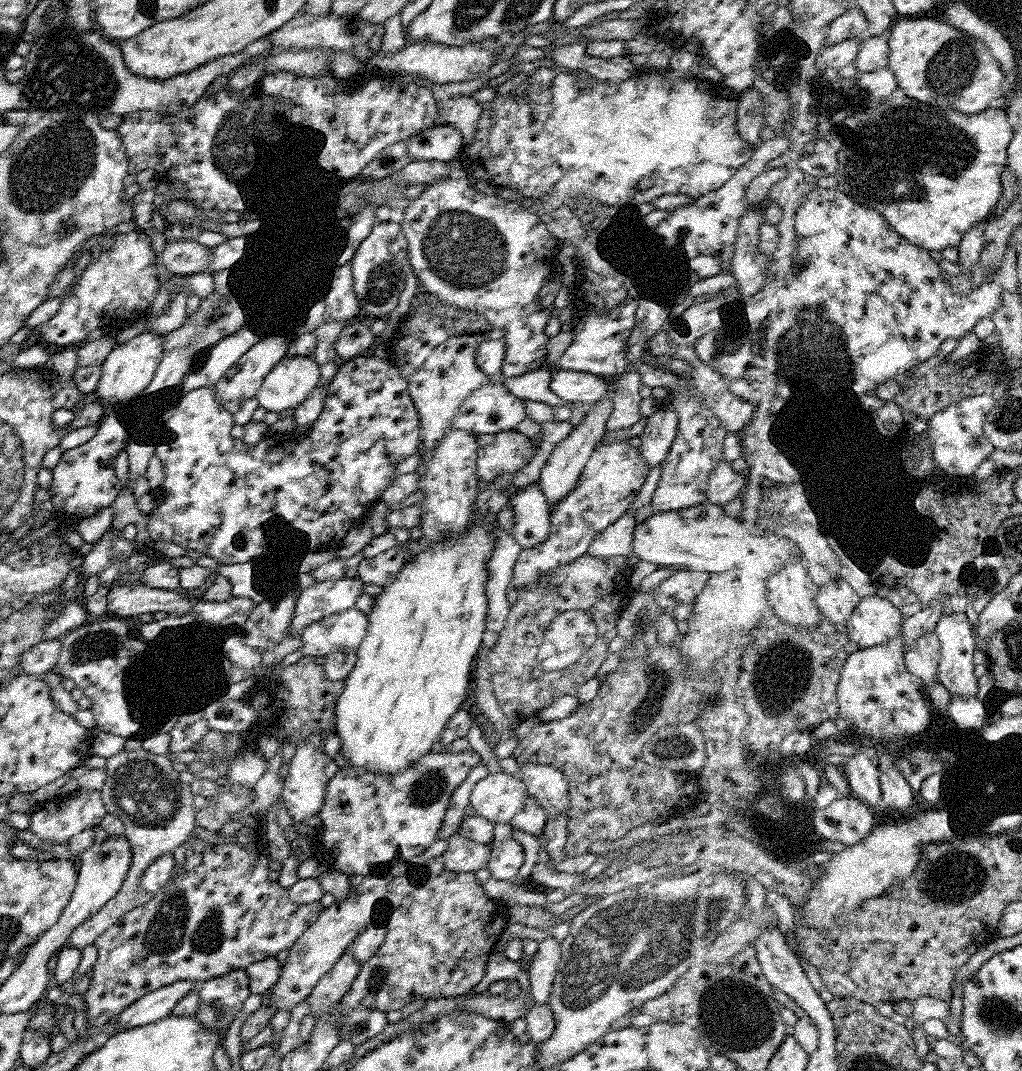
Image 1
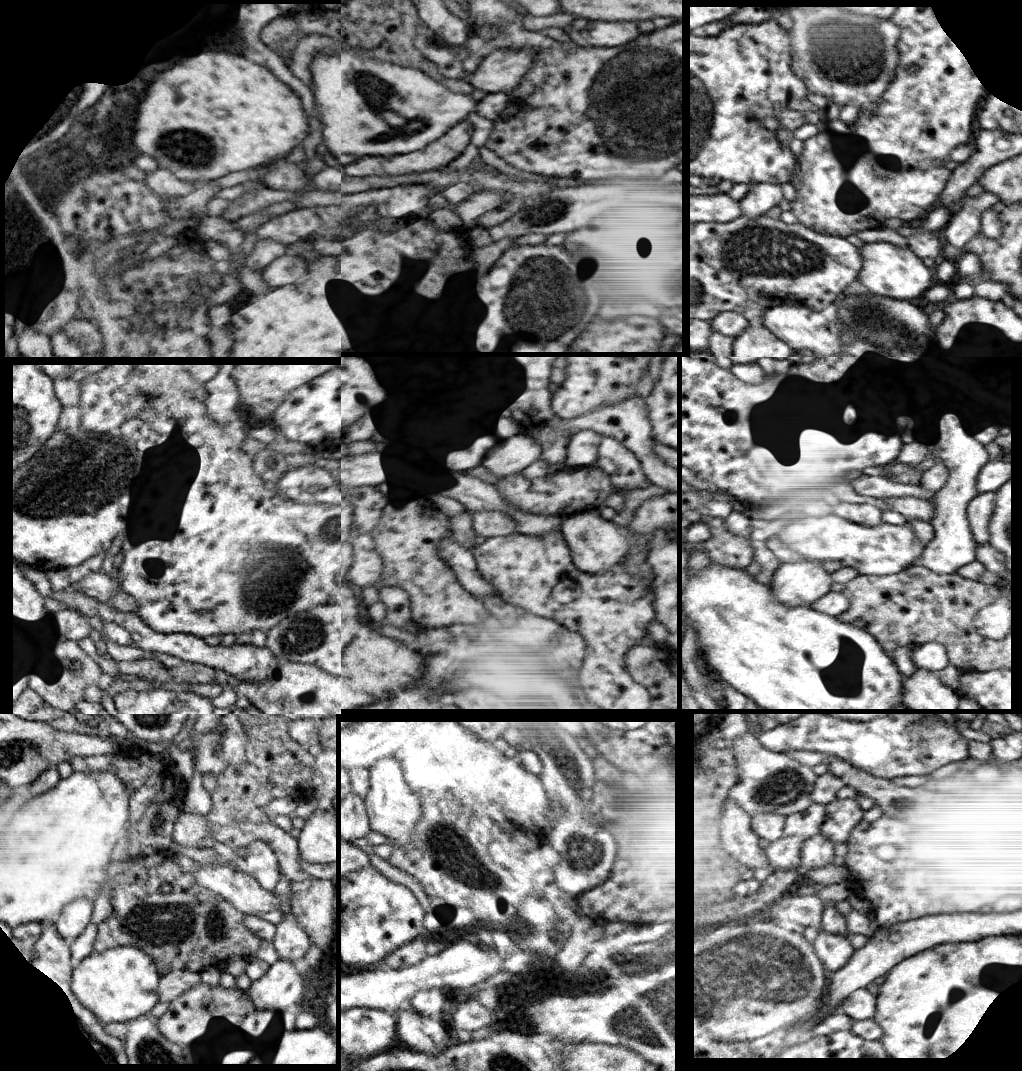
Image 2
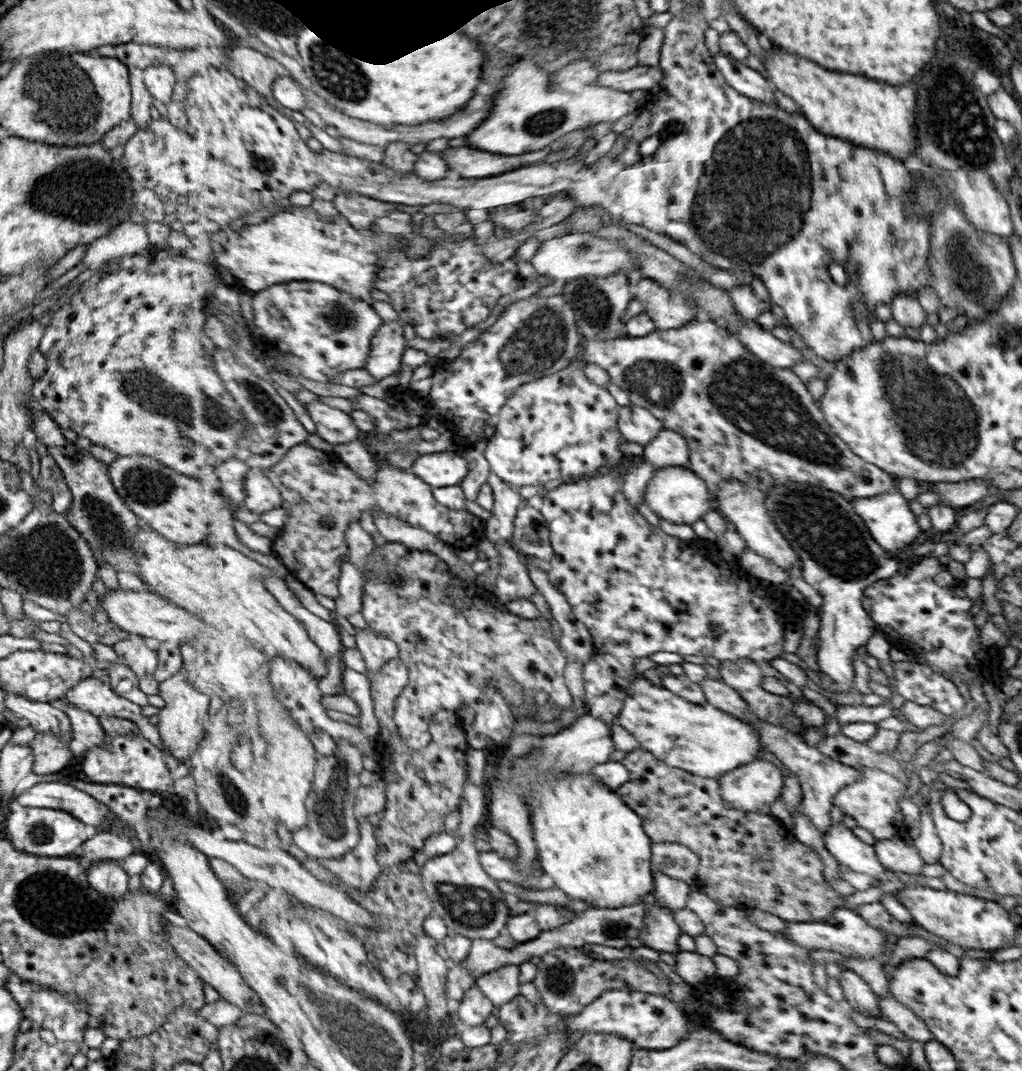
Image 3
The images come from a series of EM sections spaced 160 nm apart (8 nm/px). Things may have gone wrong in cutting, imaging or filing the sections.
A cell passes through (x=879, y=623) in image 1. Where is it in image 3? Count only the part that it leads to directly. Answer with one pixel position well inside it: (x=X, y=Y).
(x=98, y=700)

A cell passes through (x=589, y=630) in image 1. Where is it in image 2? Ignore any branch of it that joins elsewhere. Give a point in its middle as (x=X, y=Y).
(x=614, y=610)

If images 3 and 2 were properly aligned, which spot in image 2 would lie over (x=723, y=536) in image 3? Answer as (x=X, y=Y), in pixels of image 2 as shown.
(x=796, y=360)

